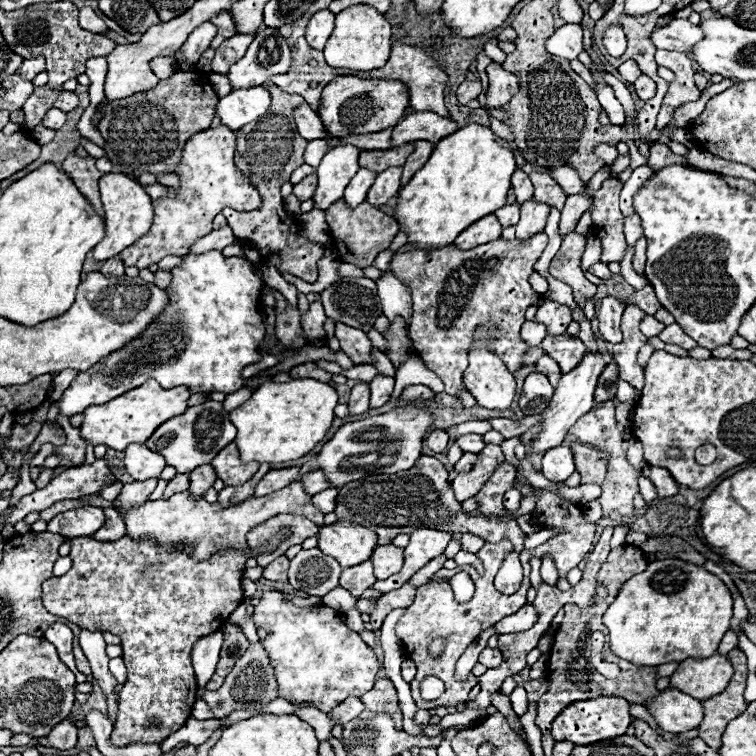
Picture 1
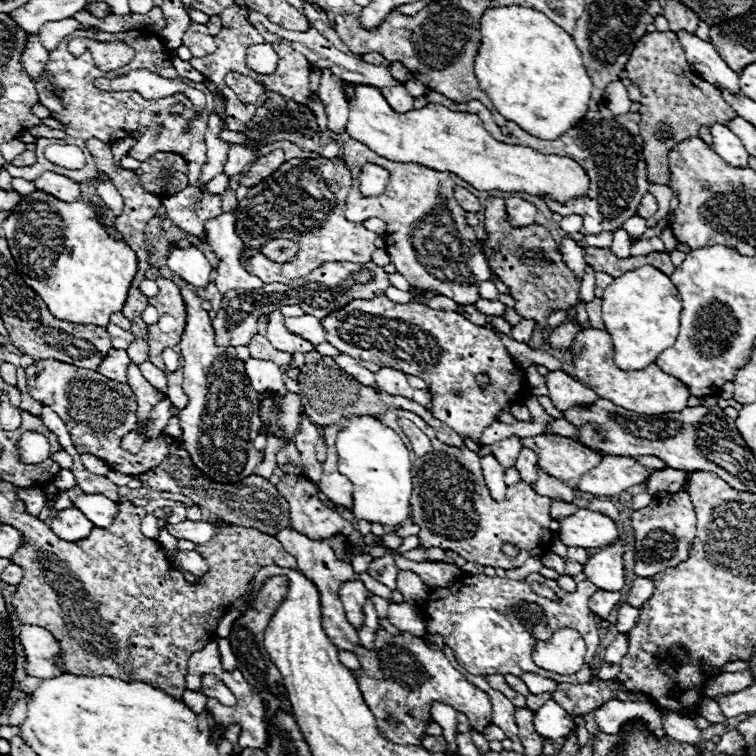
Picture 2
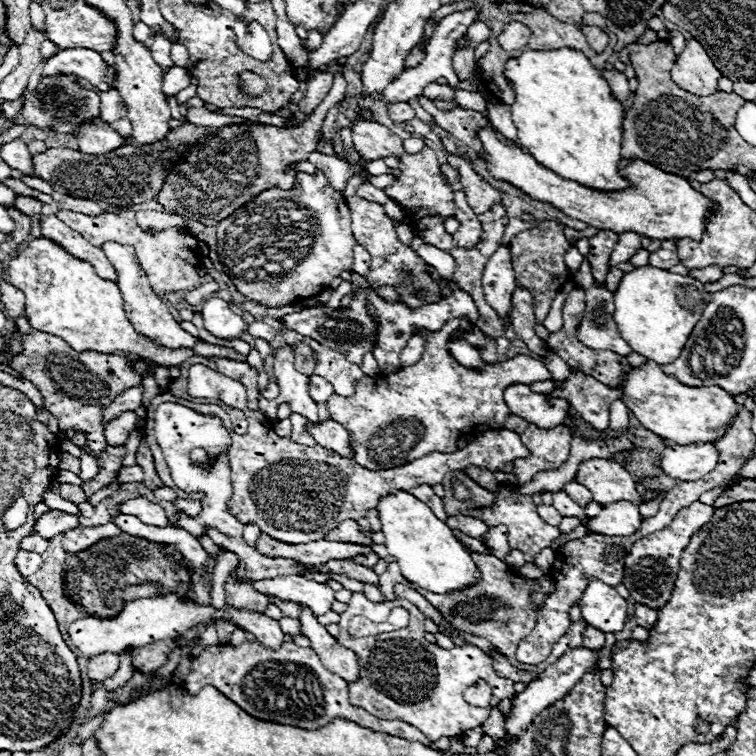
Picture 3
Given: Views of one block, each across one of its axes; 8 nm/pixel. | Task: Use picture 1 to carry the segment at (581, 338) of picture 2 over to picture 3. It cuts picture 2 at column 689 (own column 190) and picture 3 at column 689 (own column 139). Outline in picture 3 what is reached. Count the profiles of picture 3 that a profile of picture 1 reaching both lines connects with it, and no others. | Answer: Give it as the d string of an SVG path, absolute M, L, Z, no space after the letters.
M646 362L640 368L634 368L634 374L622 386L622 402L630 412L642 422L644 428L652 430L660 438L672 444L692 444L692 442L716 442L726 434L726 426L738 416L740 406L720 386L710 388L692 388L678 382L674 376L666 376L656 362Z

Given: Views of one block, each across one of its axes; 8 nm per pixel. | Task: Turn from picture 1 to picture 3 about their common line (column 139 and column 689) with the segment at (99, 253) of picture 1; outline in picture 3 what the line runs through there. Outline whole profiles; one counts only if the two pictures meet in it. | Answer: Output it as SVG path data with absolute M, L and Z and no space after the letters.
M490 128L480 130L480 140L490 154L486 162L494 178L508 180L514 186L522 188L532 198L552 204L566 216L582 220L598 230L614 230L616 234L636 232L640 236L660 242L680 238L690 238L698 242L706 232L706 212L716 206L710 198L698 194L698 190L694 190L686 178L658 170L656 166L644 160L636 160L630 166L622 168L622 174L626 174L636 188L620 192L598 192L578 182L560 178L558 174L540 166L530 154L522 152L520 148L510 148L498 142L498 138L492 134Z

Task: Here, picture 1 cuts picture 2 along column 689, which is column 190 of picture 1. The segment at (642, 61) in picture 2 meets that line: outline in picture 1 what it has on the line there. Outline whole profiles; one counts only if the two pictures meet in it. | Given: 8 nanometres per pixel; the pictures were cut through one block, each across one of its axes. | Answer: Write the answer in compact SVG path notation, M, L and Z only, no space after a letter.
M198 68L176 70L168 80L160 80L156 88L112 100L100 108L102 120L98 128L104 138L106 158L112 162L114 172L138 178L144 172L168 174L176 168L182 158L184 142L196 132L210 128L214 106L220 100L212 84L198 82L200 78L206 80L206 74Z

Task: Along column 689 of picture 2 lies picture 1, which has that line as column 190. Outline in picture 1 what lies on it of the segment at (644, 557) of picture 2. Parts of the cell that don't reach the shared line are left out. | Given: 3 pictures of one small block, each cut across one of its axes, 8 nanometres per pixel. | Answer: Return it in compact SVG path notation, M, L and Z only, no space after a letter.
M292 482L290 486L272 492L264 498L248 498L236 506L220 506L220 502L210 504L204 498L192 498L188 492L178 492L170 496L168 500L148 500L142 506L136 506L136 510L130 510L128 514L122 514L128 536L136 538L138 542L146 536L154 538L158 544L164 546L176 546L176 550L186 550L192 554L194 560L204 562L210 560L220 550L246 550L246 534L254 526L262 524L264 520L278 516L278 514L300 514L318 526L324 524L324 514L312 506L312 496L306 494L300 486L300 482Z

